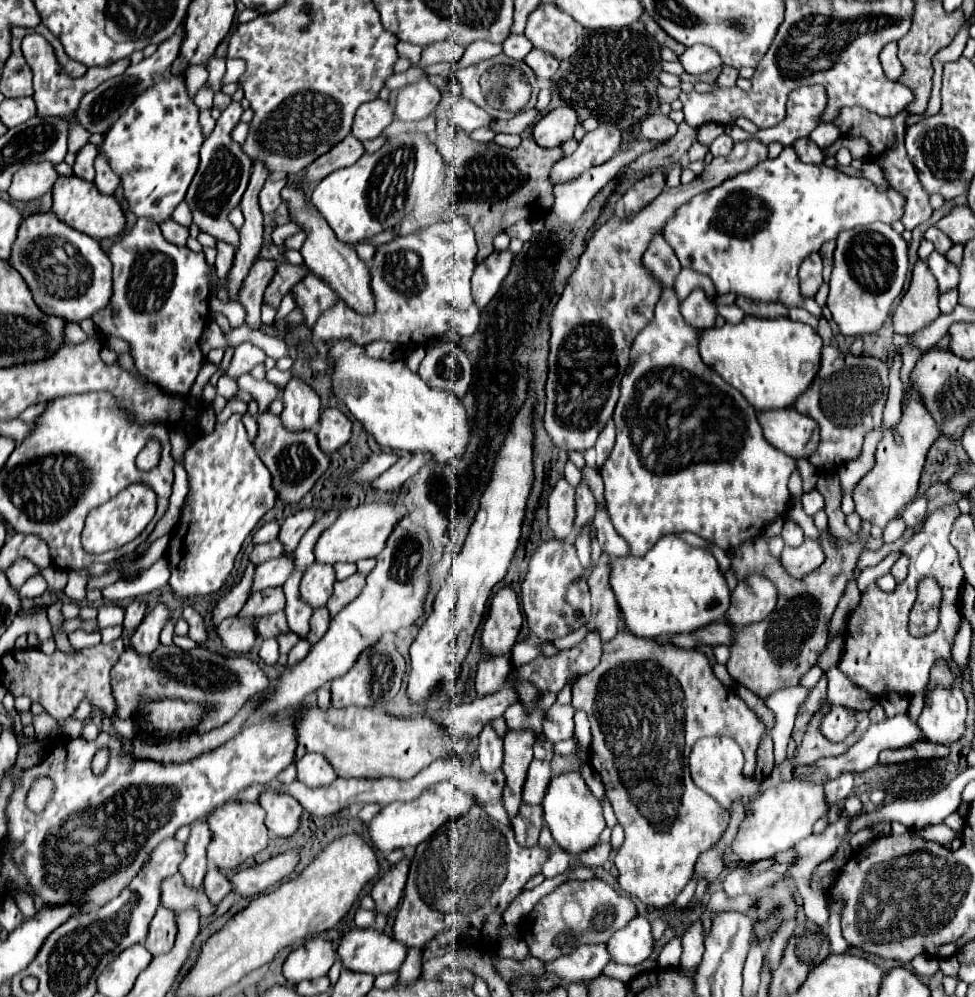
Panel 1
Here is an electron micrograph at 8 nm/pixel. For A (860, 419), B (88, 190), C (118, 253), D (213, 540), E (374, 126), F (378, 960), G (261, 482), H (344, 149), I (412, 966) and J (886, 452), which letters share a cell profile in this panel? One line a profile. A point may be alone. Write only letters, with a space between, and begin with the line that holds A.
A
B
C
D G
E
F
H
I
J

